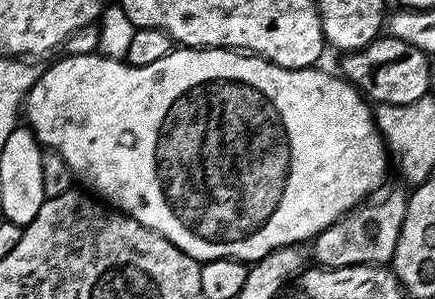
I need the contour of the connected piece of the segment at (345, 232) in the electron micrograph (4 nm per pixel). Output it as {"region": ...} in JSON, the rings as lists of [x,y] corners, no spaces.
{"region":[[[392,188],[389,192],[380,190],[363,204],[347,212],[326,230],[322,230],[310,241],[310,256],[322,268],[337,268],[338,266],[358,266],[359,264],[388,264],[394,254],[394,246],[398,246],[398,230],[402,228],[402,218],[406,218],[408,198],[405,189]]]}

